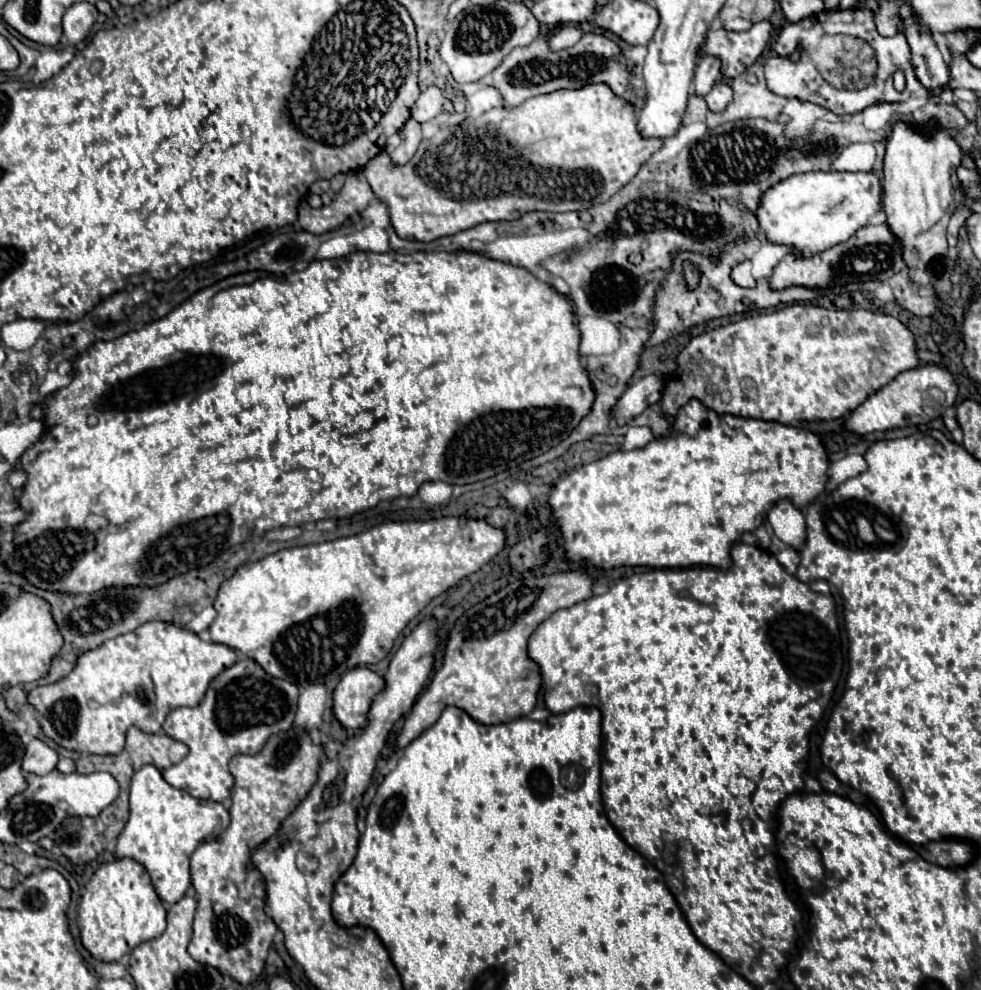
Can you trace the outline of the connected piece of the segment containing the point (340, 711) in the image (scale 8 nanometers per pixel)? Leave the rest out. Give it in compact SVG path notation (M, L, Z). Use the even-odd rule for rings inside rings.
M367 667L347 671L333 691L331 715L343 729L361 729L367 723L367 711L373 697L383 689L383 679Z

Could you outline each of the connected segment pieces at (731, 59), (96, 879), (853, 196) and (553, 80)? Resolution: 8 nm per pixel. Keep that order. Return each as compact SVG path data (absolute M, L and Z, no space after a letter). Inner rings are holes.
M759 21L749 31L723 31L723 27L707 33L705 53L721 59L725 77L737 77L747 71L763 53L771 37L771 23Z
M117 859L101 865L79 901L79 931L83 947L103 963L121 961L139 943L151 941L165 931L165 907L157 897L147 871L133 859Z
M873 171L803 173L771 187L763 195L763 201L757 209L757 219L769 241L791 245L803 257L809 257L847 241L851 235L855 235L855 231L865 227L869 217L877 215L883 209L881 195L881 177L877 177Z
M589 33L589 35L583 35L581 41L575 43L573 47L557 51L557 53L549 51L547 39L535 39L527 47L517 47L491 73L491 79L493 79L493 85L501 91L505 105L517 107L525 99L541 95L541 93L549 93L557 89L577 89L589 83L599 83L599 81L607 83L617 95L623 95L631 69L633 69L633 63L621 55L617 43L613 43L611 39L603 35Z

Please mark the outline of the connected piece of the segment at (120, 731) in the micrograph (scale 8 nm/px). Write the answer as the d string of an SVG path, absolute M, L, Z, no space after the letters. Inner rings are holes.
M151 621L131 633L109 639L101 647L83 653L69 677L53 685L35 687L27 695L27 701L37 711L37 721L43 733L57 745L83 755L117 755L125 745L125 733L129 727L139 727L143 733L159 733L169 711L177 707L199 705L211 679L235 661L235 651L225 645L211 641L207 643L199 635L179 629L171 623Z

